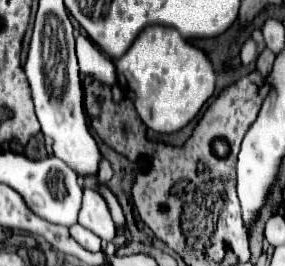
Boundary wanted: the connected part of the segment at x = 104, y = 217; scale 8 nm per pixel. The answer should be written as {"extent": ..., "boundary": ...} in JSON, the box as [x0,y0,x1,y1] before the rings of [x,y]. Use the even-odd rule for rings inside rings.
{"extent":[79,190,115,244],"boundary":[[[97,190],[83,192],[83,208],[79,212],[79,224],[97,234],[105,244],[115,238],[115,222],[107,208],[107,202]]]}

